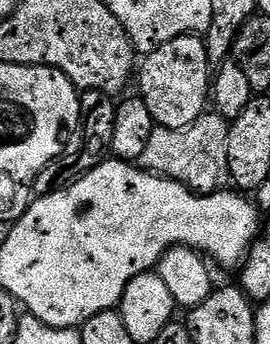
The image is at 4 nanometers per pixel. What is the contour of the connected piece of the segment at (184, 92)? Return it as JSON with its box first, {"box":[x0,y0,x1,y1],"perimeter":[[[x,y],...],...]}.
{"box":[137,35,213,129],"perimeter":[[[182,35],[173,37],[173,41],[165,41],[161,49],[153,49],[153,53],[142,60],[137,83],[138,79],[138,98],[143,99],[149,113],[153,113],[156,127],[185,129],[193,125],[208,110],[213,82],[206,42],[198,35]]]}

